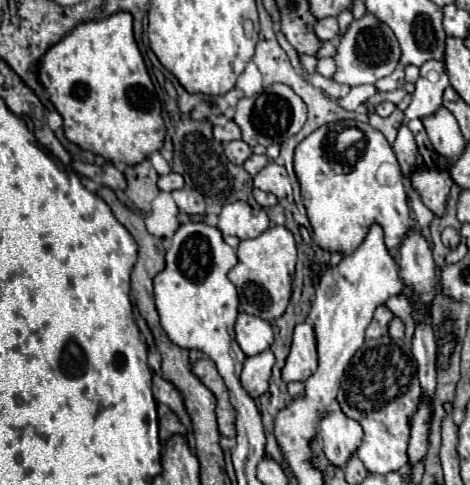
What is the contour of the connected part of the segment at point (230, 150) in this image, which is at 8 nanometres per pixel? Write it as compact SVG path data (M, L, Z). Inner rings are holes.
M241 139L225 143L225 145L223 145L223 149L225 149L227 159L229 159L231 163L235 163L235 165L243 165L243 163L245 163L245 159L253 153L253 151L251 151L251 147L249 147L245 141L241 141Z

